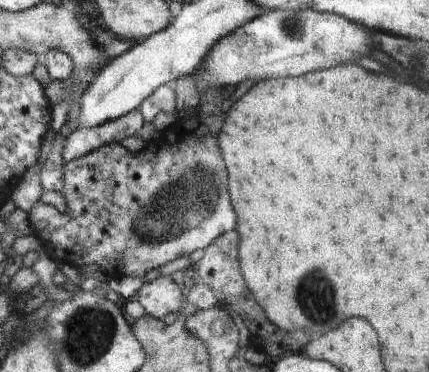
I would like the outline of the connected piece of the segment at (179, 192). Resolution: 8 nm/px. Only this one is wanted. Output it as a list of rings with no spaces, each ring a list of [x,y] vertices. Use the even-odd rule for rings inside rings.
[[[209,88],[205,92],[202,92],[198,105],[202,110],[198,113],[198,117],[192,117],[188,123],[174,123],[174,125],[164,129],[160,137],[155,138],[146,147],[139,149],[137,152],[130,152],[122,144],[110,143],[108,146],[103,146],[98,150],[92,151],[91,154],[87,154],[83,158],[77,158],[75,161],[64,163],[64,187],[62,187],[61,191],[62,196],[66,200],[64,213],[60,211],[40,211],[39,202],[33,208],[30,218],[32,227],[40,239],[46,255],[54,263],[58,261],[58,263],[63,264],[66,261],[72,263],[72,255],[74,255],[74,265],[76,267],[92,265],[94,263],[94,267],[98,267],[105,275],[108,275],[109,279],[121,279],[122,277],[144,278],[146,271],[158,269],[160,265],[164,265],[168,261],[174,261],[176,257],[190,256],[190,253],[196,251],[196,249],[207,249],[220,235],[232,231],[236,227],[236,213],[234,213],[234,209],[230,205],[230,199],[228,199],[226,167],[224,167],[224,161],[222,161],[222,155],[220,155],[220,147],[218,147],[220,127],[224,123],[224,117],[222,117],[219,110],[220,100],[222,98],[225,99],[225,97],[226,95],[220,93],[216,88]]]

